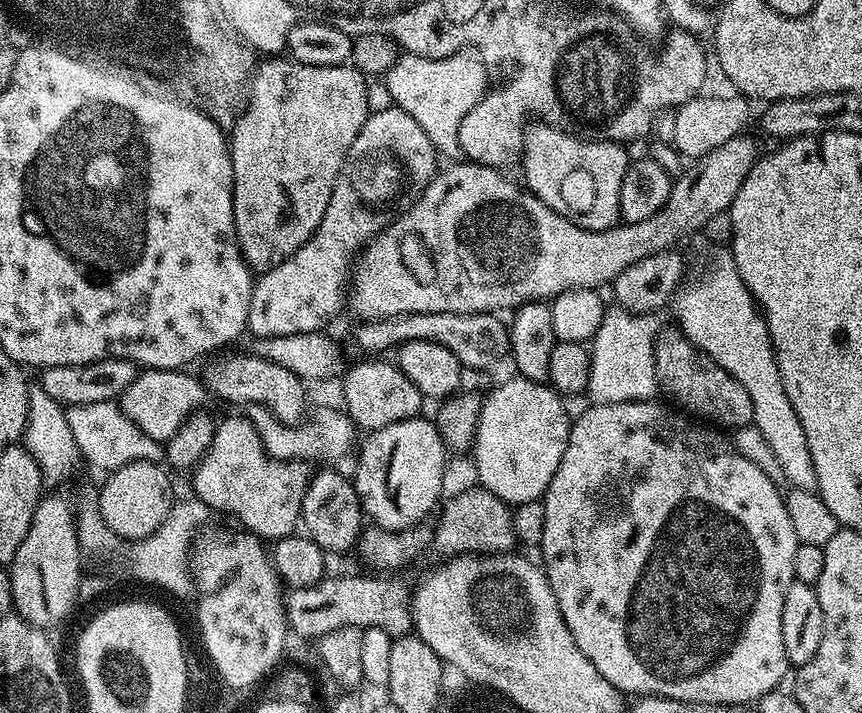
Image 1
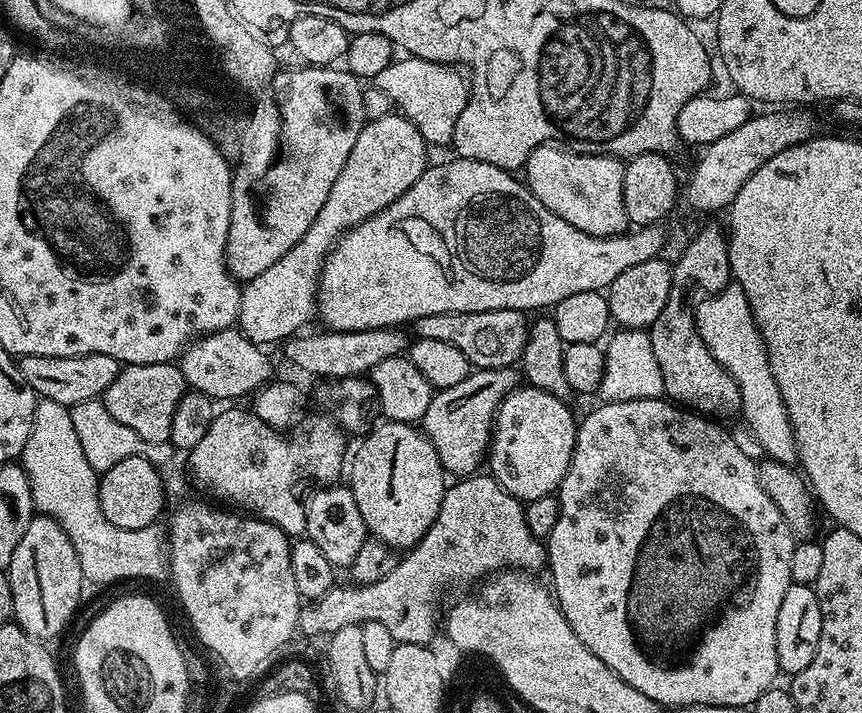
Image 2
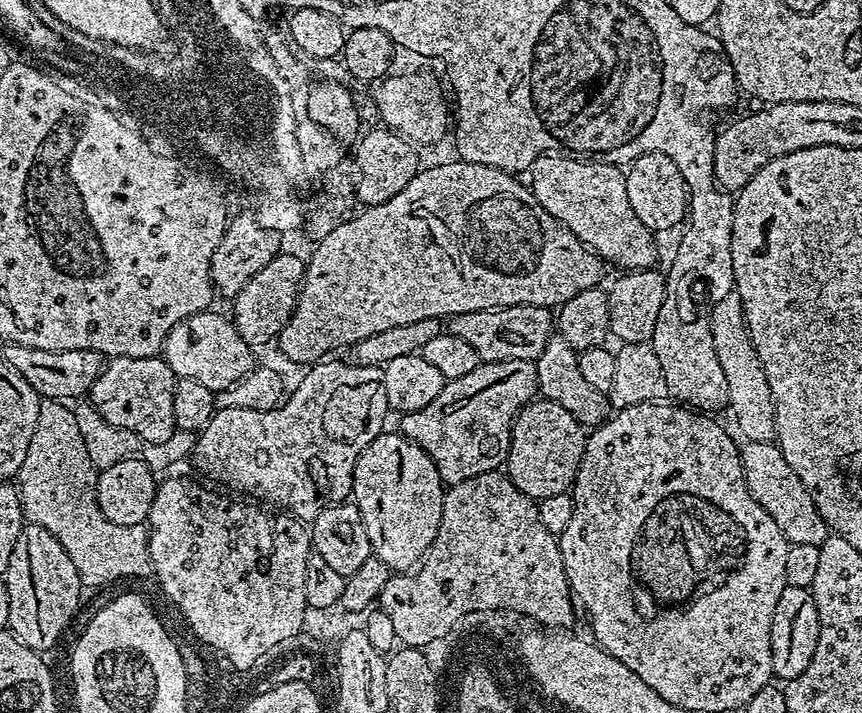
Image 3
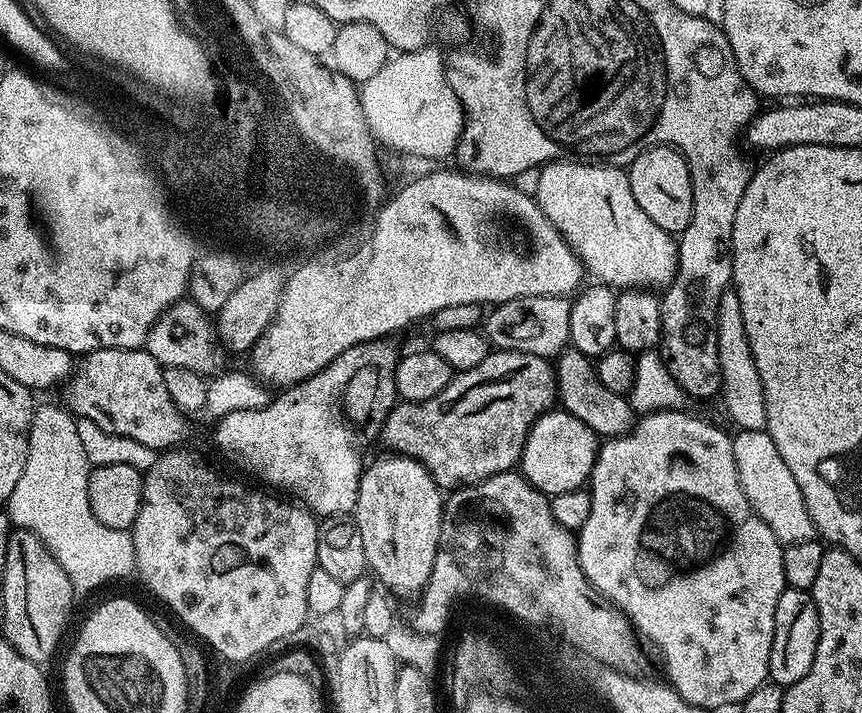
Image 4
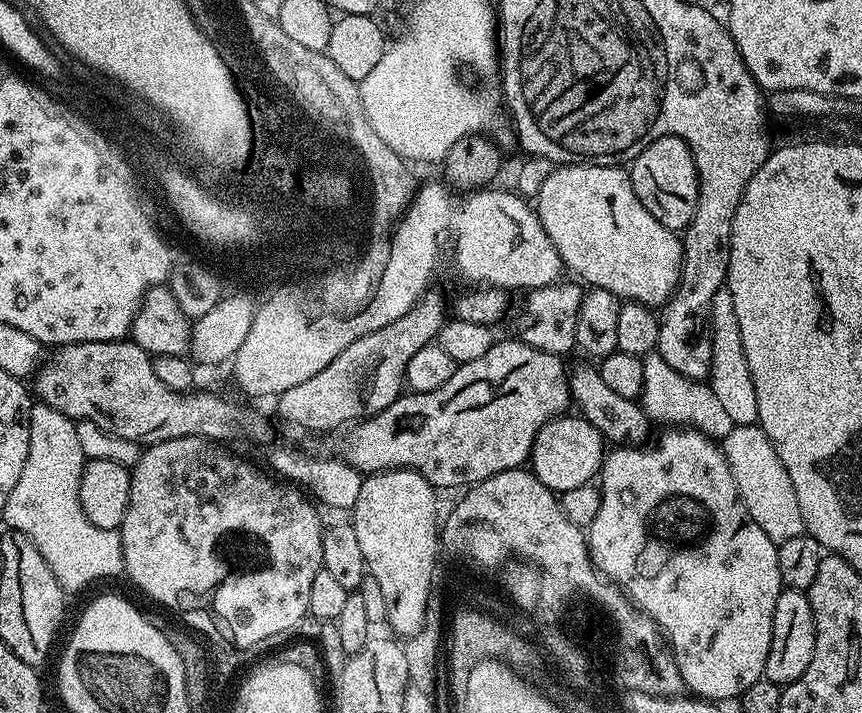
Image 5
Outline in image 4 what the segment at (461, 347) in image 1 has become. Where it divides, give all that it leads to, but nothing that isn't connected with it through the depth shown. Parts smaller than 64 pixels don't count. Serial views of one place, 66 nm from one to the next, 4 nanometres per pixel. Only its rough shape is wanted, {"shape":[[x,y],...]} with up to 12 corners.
{"shape":[[568,296],[514,298],[483,317],[501,352],[569,347]]}

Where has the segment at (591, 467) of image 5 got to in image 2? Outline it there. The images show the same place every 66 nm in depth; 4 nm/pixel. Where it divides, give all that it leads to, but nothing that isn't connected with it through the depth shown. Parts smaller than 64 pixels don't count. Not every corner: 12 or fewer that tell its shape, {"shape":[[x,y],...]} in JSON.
{"shape":[[517,386],[496,411],[490,474],[522,502],[553,495],[577,417]]}

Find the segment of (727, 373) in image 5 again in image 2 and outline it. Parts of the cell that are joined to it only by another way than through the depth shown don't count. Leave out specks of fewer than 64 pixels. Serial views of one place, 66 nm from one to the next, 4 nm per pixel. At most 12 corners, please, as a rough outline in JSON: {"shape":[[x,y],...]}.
{"shape":[[746,294],[699,301],[696,325],[739,386],[741,415],[773,461],[798,457],[786,402]]}

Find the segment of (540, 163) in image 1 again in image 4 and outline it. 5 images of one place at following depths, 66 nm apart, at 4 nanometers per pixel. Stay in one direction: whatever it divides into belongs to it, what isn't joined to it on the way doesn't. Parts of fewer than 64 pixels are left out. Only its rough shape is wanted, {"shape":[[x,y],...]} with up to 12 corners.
{"shape":[[543,165],[536,205],[593,281],[672,283],[677,241],[623,167]]}

